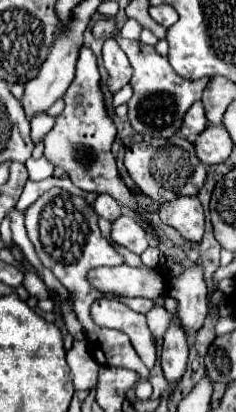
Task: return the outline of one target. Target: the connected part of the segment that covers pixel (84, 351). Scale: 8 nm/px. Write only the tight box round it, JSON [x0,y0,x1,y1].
[68,342,100,390]

